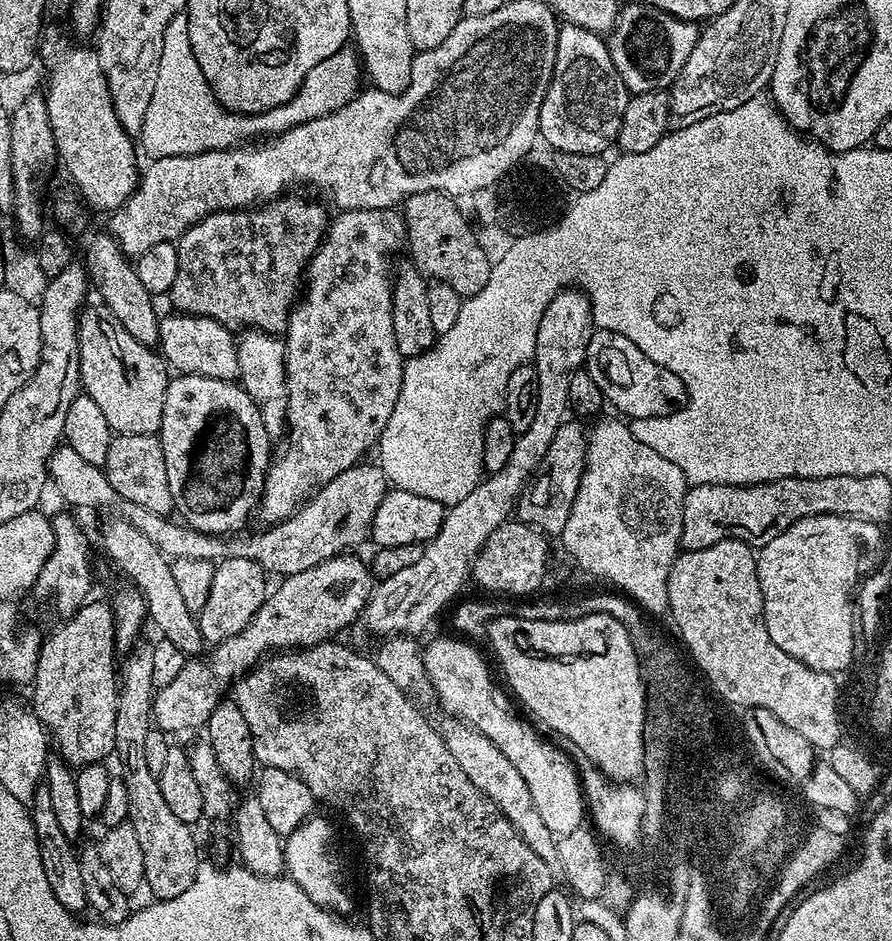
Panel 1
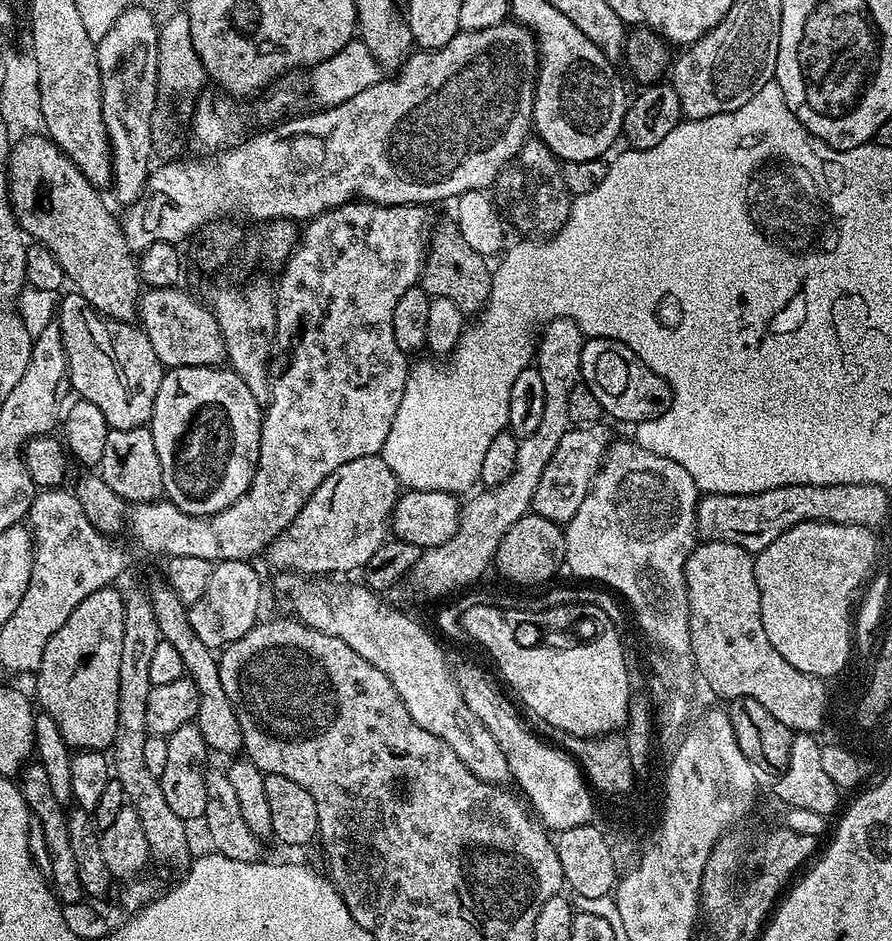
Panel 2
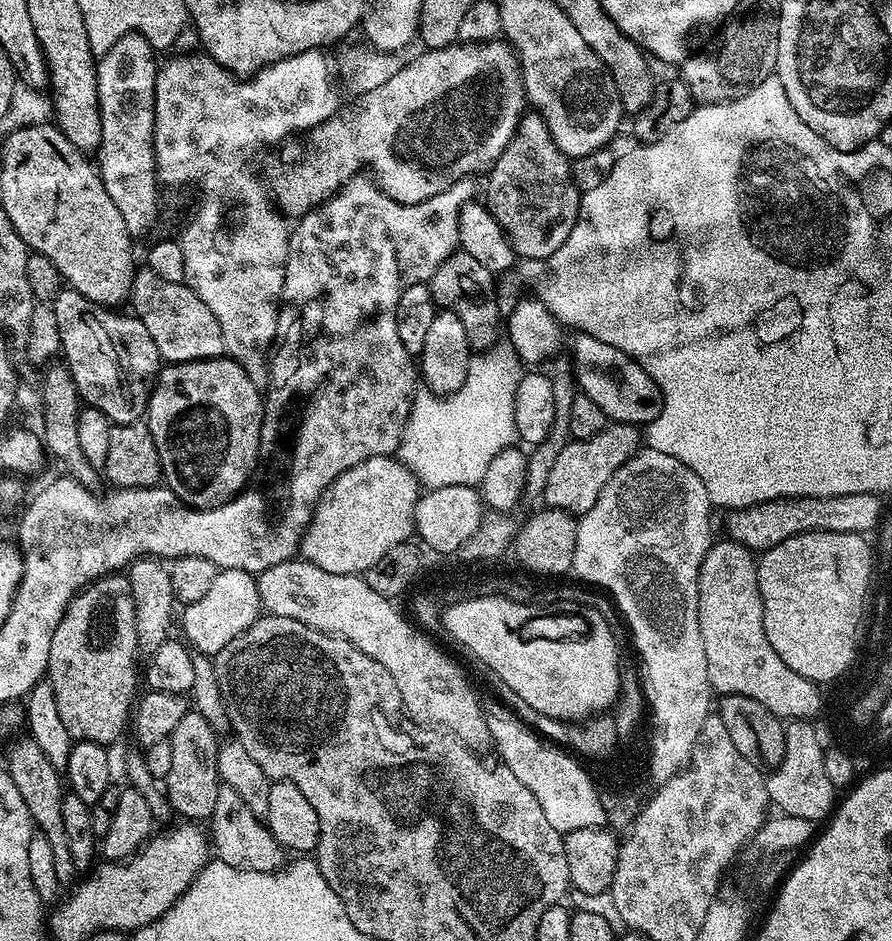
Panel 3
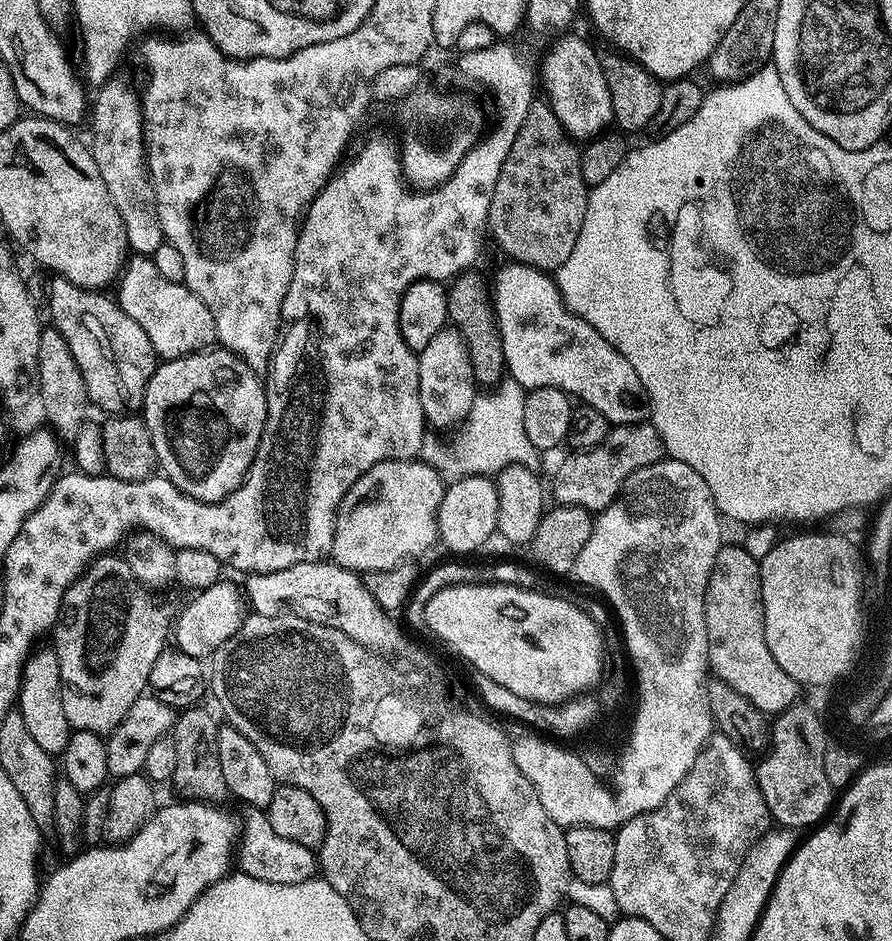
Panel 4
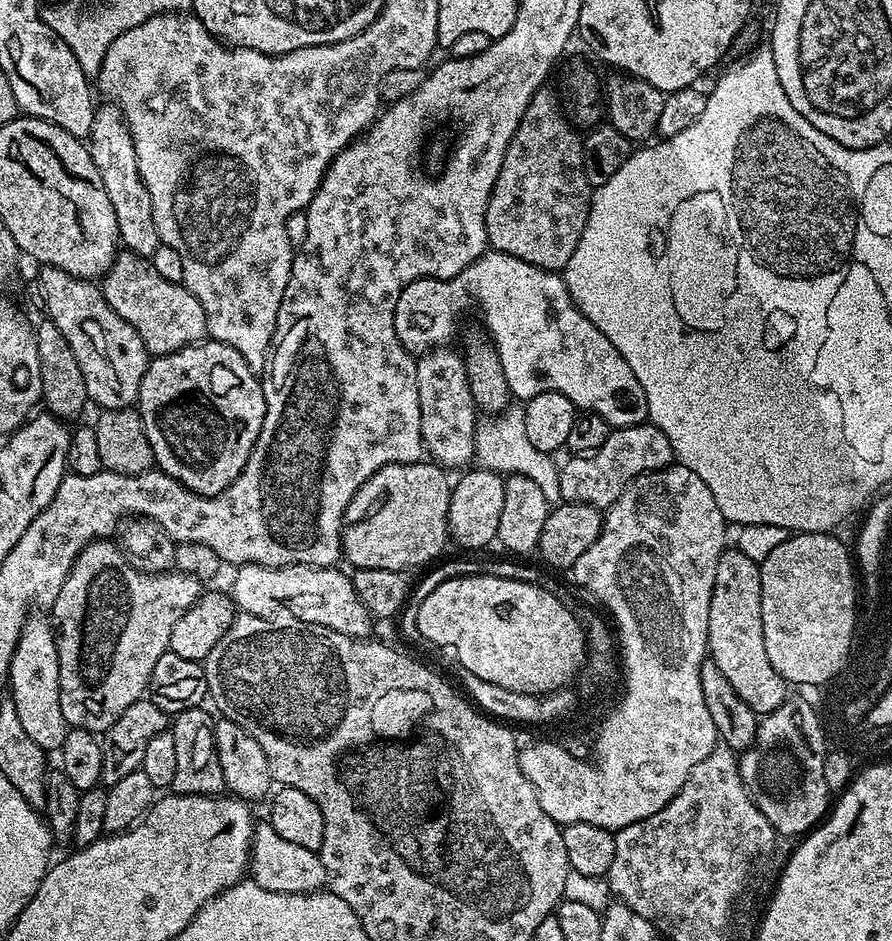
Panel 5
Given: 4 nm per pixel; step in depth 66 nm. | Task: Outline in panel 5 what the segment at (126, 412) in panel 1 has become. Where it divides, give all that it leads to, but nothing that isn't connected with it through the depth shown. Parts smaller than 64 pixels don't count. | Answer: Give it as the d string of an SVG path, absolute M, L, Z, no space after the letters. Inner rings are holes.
M41 267L39 283L42 285L43 303L42 308L46 311L47 319L52 320L54 326L62 332L62 337L70 344L74 357L78 360L78 367L82 370L85 378L88 400L97 404L97 409L107 410L109 408L130 408L139 401L142 378L148 369L150 353L138 338L138 330L130 326L106 302L103 291L93 281L80 280L76 276L66 274L66 270L57 268Z

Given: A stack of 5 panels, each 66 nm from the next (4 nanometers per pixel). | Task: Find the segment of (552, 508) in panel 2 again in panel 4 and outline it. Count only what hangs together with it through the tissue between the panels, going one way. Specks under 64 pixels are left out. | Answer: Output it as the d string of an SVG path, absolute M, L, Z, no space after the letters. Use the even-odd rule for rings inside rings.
M645 422L642 424L618 424L609 427L606 438L593 448L573 451L556 468L556 481L550 484L550 492L556 495L557 505L569 504L575 508L584 508L593 514L599 514L601 510L619 494L620 488L624 485L624 479L634 470L642 466L648 466L660 460L665 455L664 443L660 432L656 429L655 423Z

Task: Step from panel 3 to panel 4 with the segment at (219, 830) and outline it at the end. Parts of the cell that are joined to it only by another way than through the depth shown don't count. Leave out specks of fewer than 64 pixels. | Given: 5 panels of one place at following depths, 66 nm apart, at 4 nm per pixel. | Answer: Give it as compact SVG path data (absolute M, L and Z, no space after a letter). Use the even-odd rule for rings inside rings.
M244 804L242 810L244 813L240 818L238 816L238 843L234 848L234 860L240 863L239 871L243 875L275 884L293 884L317 875L318 856L313 849L298 846L298 842L290 842L290 838L274 834L274 826L270 826L265 809Z

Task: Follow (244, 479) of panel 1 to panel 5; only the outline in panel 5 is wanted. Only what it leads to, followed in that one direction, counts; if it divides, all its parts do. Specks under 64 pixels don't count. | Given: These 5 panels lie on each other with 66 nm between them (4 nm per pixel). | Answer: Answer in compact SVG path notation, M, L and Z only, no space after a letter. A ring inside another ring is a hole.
M208 338L177 352L149 359L140 387L138 411L146 438L150 438L154 450L155 467L199 496L217 496L242 475L258 442L266 414L264 385L234 346Z

